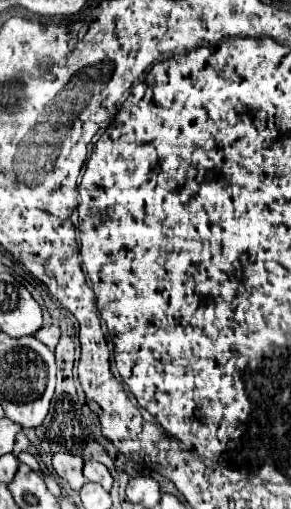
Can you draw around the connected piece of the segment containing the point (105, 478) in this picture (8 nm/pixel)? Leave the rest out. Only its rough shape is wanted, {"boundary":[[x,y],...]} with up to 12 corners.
{"boundary":[[87,461],[83,475],[111,491],[113,477],[105,465]]}

